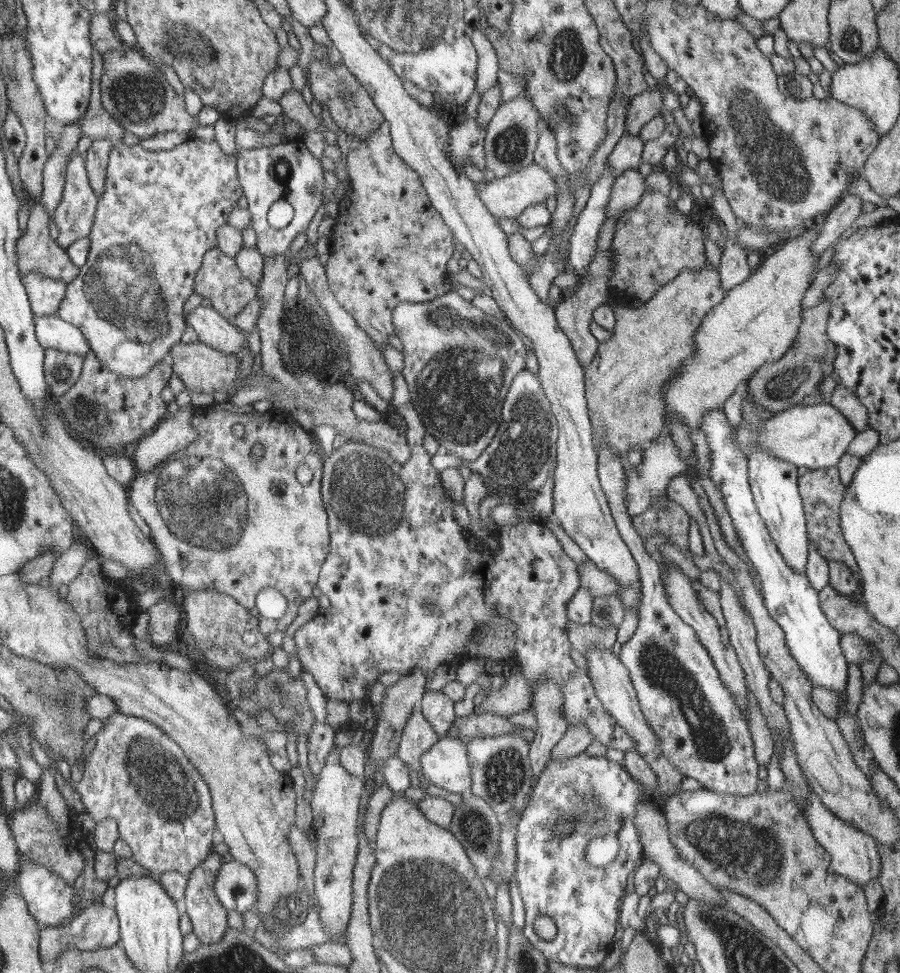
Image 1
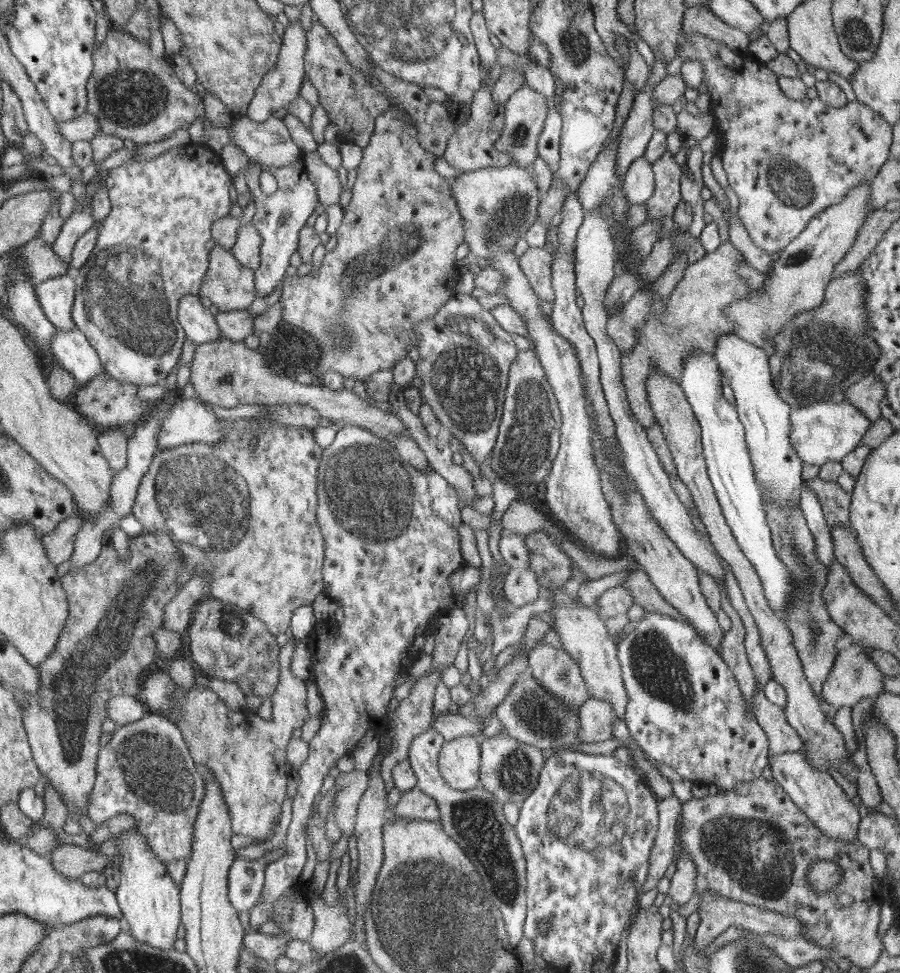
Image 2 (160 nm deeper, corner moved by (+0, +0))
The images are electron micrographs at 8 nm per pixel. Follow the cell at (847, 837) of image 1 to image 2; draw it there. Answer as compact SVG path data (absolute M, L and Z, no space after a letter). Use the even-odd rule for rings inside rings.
M800 751L778 753L778 756L768 756L773 778L786 795L802 812L806 813L812 824L828 838L840 840L848 846L858 842L861 817L859 808L844 790L826 772L818 772L810 761L806 760Z

